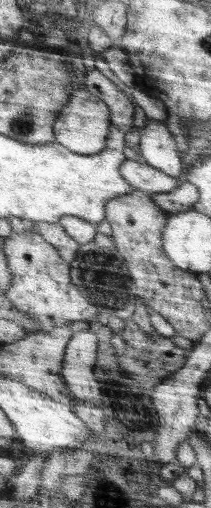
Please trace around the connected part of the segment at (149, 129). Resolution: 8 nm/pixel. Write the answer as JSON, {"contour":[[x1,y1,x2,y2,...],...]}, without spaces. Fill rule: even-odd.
{"contour":[[147,119,141,132,143,160,173,177,184,179,188,167,181,161,179,143,168,121]]}

